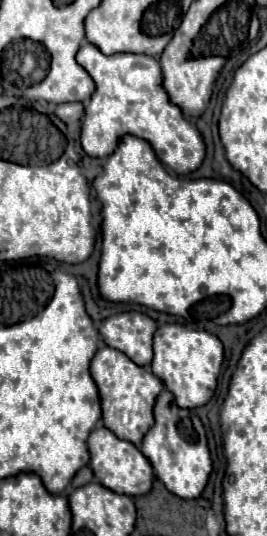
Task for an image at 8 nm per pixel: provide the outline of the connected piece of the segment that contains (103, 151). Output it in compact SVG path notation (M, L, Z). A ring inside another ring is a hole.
M82 43L76 61L96 83L96 91L84 109L80 131L82 149L90 157L108 157L116 149L120 137L128 133L148 141L158 159L176 175L186 175L200 167L206 151L204 141L198 129L182 117L182 111L170 103L166 91L162 89L162 69L156 59L134 53L118 53L108 57L92 43Z

